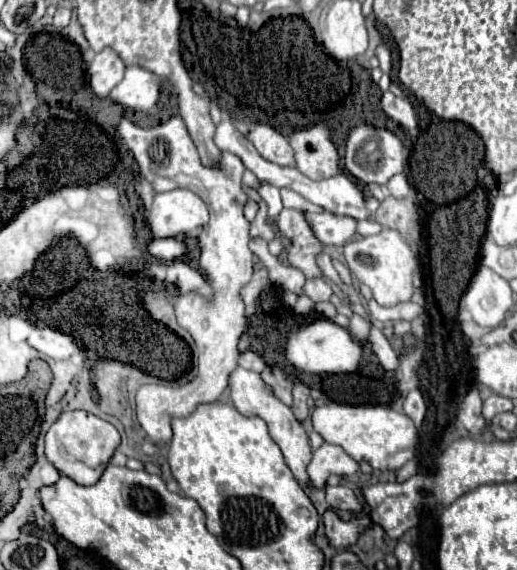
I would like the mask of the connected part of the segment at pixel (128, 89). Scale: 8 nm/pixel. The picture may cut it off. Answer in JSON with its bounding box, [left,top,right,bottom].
[110,65,160,111]

